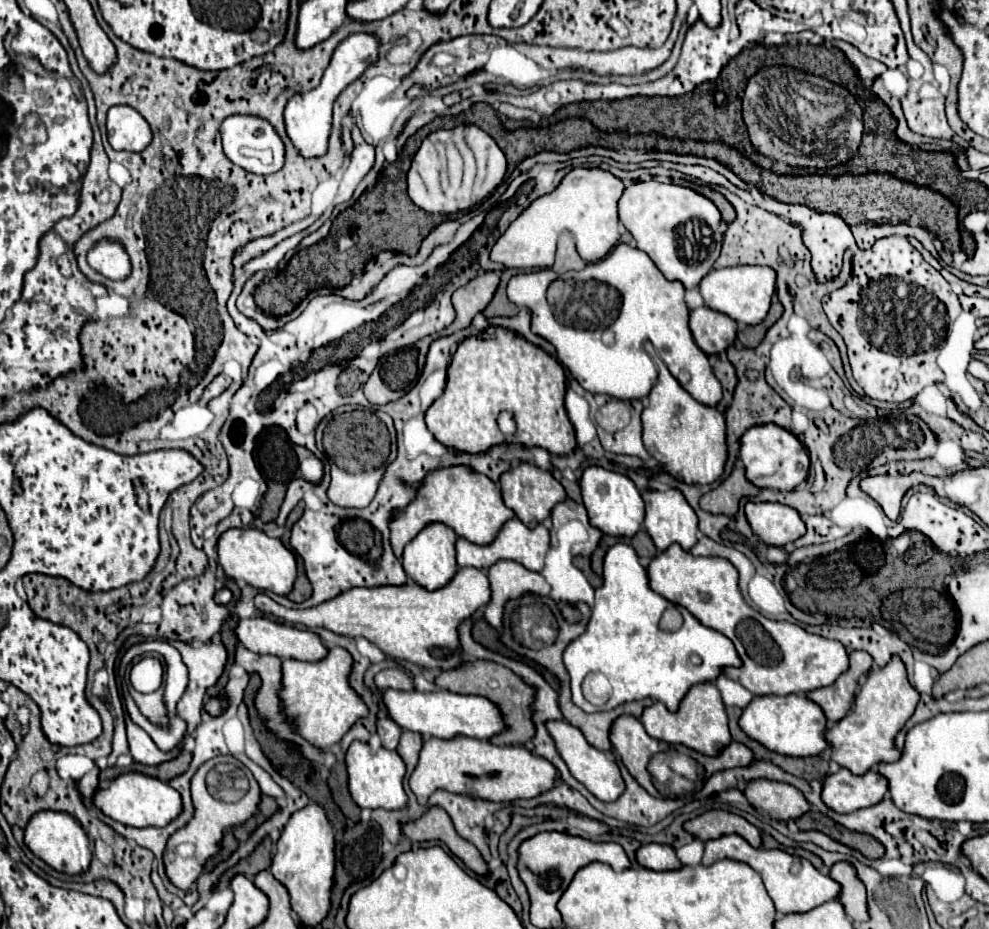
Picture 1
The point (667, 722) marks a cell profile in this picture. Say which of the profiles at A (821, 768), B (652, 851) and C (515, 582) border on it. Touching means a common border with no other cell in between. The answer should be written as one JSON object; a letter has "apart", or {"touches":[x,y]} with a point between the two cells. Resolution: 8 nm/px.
{"A":{"touches":[728,724]},"B":"apart","C":"apart"}

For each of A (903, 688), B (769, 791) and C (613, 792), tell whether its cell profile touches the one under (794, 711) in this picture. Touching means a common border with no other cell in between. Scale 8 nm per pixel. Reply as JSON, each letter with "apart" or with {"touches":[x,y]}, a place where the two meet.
{"A":{"touches":[827,739]},"B":"apart","C":"apart"}

